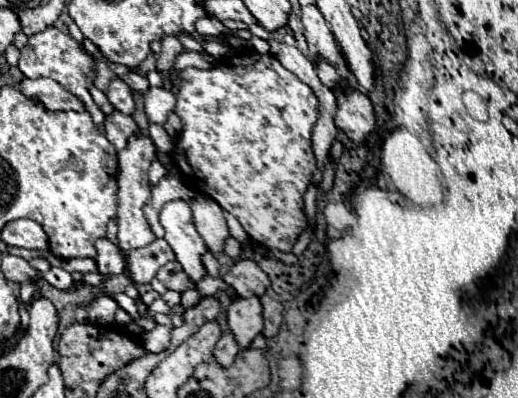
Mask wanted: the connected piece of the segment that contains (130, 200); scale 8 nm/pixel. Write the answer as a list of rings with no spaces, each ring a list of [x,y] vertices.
[[[133,136],[127,144],[125,150],[119,152],[119,172],[117,172],[117,184],[119,184],[119,208],[117,208],[117,220],[119,220],[119,232],[117,232],[117,240],[119,240],[119,250],[125,254],[129,250],[135,248],[143,248],[147,244],[151,244],[155,240],[155,234],[151,232],[145,216],[143,216],[143,206],[145,202],[149,202],[151,198],[151,182],[147,176],[151,158],[155,156],[155,146],[153,140],[147,136]]]

